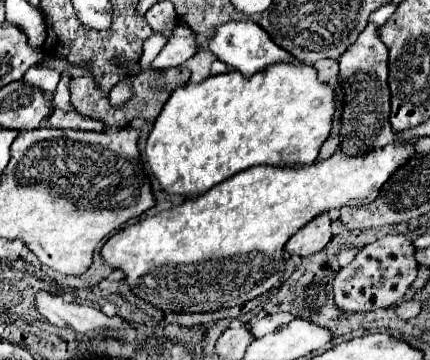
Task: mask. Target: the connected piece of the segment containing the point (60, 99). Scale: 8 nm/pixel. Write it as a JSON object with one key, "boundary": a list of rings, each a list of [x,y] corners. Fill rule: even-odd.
{"boundary":[[[62,74],[62,80],[58,84],[58,90],[54,94],[53,104],[55,108],[62,109],[66,112],[73,110],[70,102],[70,92],[68,92],[68,74]]]}

